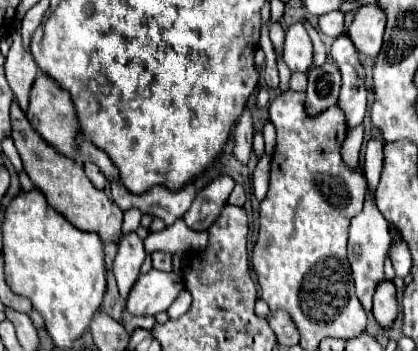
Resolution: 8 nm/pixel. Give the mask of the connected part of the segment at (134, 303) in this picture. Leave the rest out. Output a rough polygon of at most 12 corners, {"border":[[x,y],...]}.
{"border":[[151,269],[129,293],[133,315],[167,311],[183,289],[181,277]]}

